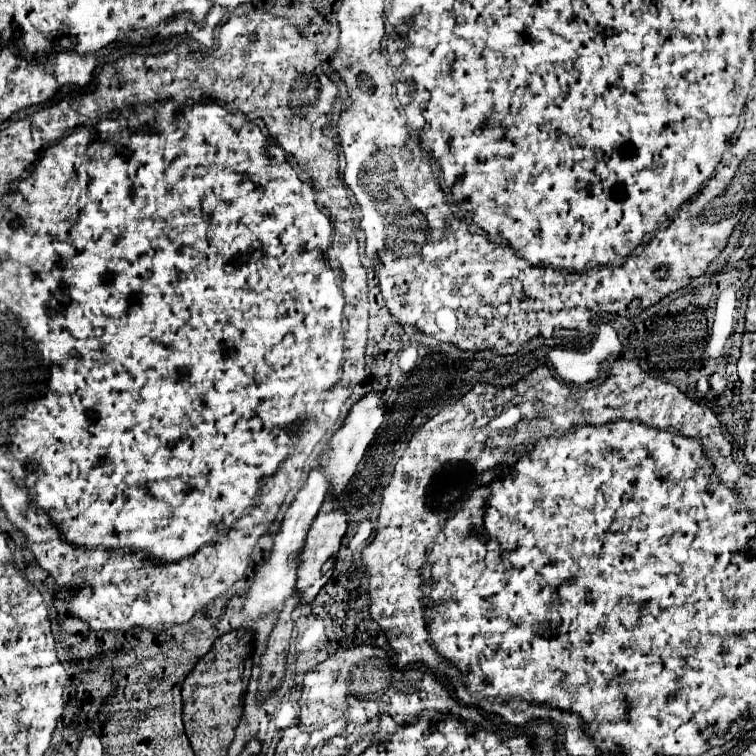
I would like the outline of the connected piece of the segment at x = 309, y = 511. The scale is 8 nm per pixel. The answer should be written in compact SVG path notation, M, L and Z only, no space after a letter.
M316 465L312 471L310 471L310 477L306 481L306 485L298 491L298 495L294 497L290 509L286 511L284 519L282 519L282 527L280 527L280 533L276 535L274 539L274 547L272 547L272 553L270 553L270 559L268 563L256 573L256 579L254 579L254 585L250 587L248 591L248 603L244 607L244 615L250 617L250 619L256 619L256 617L262 617L266 615L268 611L272 609L280 609L284 599L290 597L290 593L294 591L296 587L296 579L298 579L298 567L300 567L300 555L304 551L304 541L306 541L306 535L310 531L310 525L314 523L316 515L318 515L318 509L320 505L324 503L324 495L326 495L326 489L328 489L328 481L326 481L326 473L324 473L324 467Z

